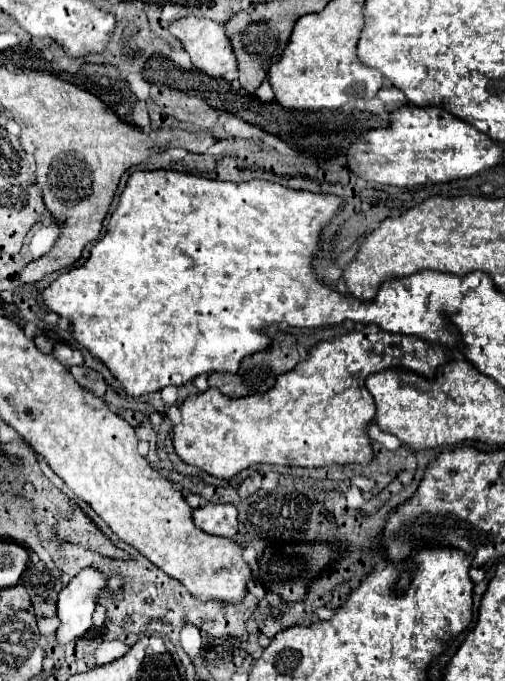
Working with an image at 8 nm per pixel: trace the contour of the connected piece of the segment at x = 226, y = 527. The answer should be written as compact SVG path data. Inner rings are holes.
M207 505L193 511L193 521L205 533L233 539L239 527L237 515L239 513L235 505Z

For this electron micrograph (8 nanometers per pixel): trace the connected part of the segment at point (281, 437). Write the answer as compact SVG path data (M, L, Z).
M361 329L335 341L323 341L311 349L307 361L299 363L293 371L279 375L275 387L265 395L249 395L241 399L229 399L219 389L207 389L205 393L189 395L181 403L181 423L173 427L173 447L177 455L213 477L231 479L239 471L251 467L253 463L273 463L291 467L323 467L331 463L369 463L373 451L369 447L369 437L363 427L375 417L375 403L371 393L365 389L365 379L387 367L405 367L409 371L421 373L423 377L433 377L435 369L449 359L447 349L441 345L429 345L421 339L409 335L393 335L381 329Z

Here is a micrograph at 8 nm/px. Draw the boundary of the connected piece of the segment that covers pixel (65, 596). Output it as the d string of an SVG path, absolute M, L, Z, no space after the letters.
M85 567L61 589L57 601L57 615L61 619L61 627L57 629L59 643L69 643L93 627L95 605L107 585L109 579L101 569Z

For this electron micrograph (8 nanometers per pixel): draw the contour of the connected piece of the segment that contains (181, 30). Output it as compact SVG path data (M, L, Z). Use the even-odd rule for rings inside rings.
M191 15L191 17L183 17L183 19L173 21L169 31L183 43L195 69L199 69L211 77L223 77L225 73L237 71L237 57L233 55L233 45L229 45L227 31L221 23Z

